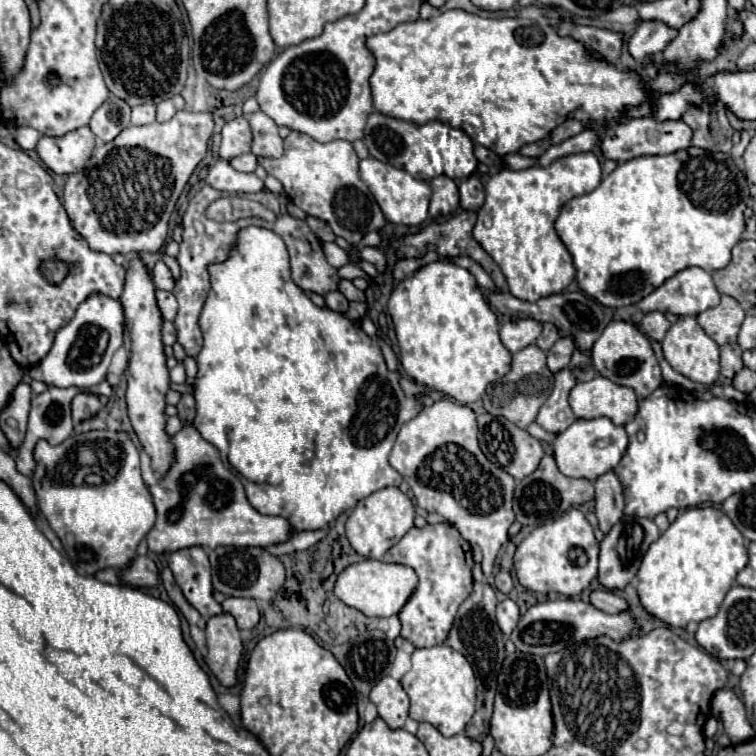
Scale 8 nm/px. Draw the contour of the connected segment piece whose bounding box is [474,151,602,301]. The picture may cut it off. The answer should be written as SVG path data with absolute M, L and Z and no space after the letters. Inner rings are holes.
M588 153L564 155L548 167L528 167L522 171L502 169L486 183L486 203L478 211L474 239L500 265L510 293L522 301L562 293L574 279L572 255L560 241L554 221L566 201L590 193L602 181L598 157ZM550 235L550 239L546 239Z

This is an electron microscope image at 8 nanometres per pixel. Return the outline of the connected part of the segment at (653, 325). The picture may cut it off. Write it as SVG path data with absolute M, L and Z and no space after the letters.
M654 311L654 313L644 315L642 323L638 323L636 327L638 327L644 335L648 335L648 337L652 337L652 339L656 339L656 341L662 341L664 335L666 335L666 331L670 329L670 321L666 319L664 313Z

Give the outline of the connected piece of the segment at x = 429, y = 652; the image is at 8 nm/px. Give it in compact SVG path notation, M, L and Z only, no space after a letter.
M448 645L416 649L412 653L412 669L402 677L402 687L410 697L410 717L418 723L432 723L444 737L462 733L474 715L476 677L472 665Z

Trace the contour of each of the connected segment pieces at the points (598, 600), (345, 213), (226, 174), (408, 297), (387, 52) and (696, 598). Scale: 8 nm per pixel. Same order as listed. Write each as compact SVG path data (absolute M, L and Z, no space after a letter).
M606 589L592 591L590 603L592 603L596 609L604 611L604 613L624 613L624 609L630 611L628 603L626 603L622 597L618 597L618 595L612 593L612 591L606 591Z
M292 131L286 139L284 139L284 155L278 157L278 159L262 159L262 165L264 169L268 171L268 175L276 177L282 185L284 185L284 191L286 195L306 213L306 215L312 215L312 217L318 217L322 221L326 221L330 225L330 229L334 231L334 235L346 239L348 243L354 243L358 245L360 239L368 233L368 231L374 231L374 229L382 229L386 225L386 219L376 203L376 199L372 197L370 189L364 185L364 181L360 179L358 175L358 155L352 147L350 141L330 141L330 143L318 143L316 139L304 135L304 133L298 133L298 131Z
M218 159L210 167L204 181L224 193L258 193L264 189L264 183L254 173L240 173L224 159Z
M450 261L428 263L420 267L412 277L402 279L388 299L388 313L394 321L402 367L418 385L436 389L446 397L468 405L478 401L486 387L504 377L504 373L510 369L512 353L502 345L498 337L496 313L490 309L474 275Z
M452 9L428 21L402 23L388 33L374 35L366 41L366 47L376 61L370 89L378 113L388 113L388 117L400 117L416 125L444 121L464 129L472 141L492 149L500 157L516 153L532 141L540 141L568 117L616 125L624 107L640 105L650 97L650 93L642 89L638 75L616 71L610 63L602 61L598 53L592 53L588 59L584 45L570 37L558 37L546 17L534 21L526 17L490 19Z
M692 507L682 511L674 523L646 551L638 571L638 597L644 609L668 623L686 627L690 621L704 621L718 613L736 573L748 563L742 533L730 517L714 507Z

